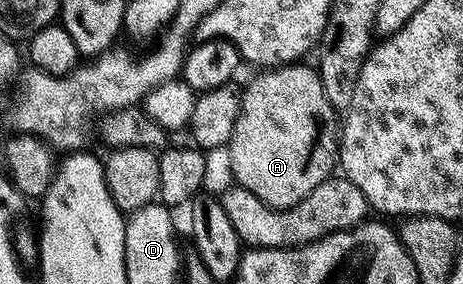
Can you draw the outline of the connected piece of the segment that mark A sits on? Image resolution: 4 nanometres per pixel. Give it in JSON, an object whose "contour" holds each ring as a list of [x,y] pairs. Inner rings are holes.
{"contour":[[[291,63],[281,67],[267,68],[265,71],[259,72],[262,73],[259,77],[254,77],[247,83],[246,89],[241,90],[242,110],[236,119],[236,127],[232,131],[232,139],[229,143],[234,181],[244,186],[248,191],[252,191],[252,195],[259,197],[265,205],[269,205],[272,209],[287,209],[296,203],[300,203],[300,199],[304,199],[304,195],[308,195],[320,183],[324,183],[324,179],[331,176],[336,169],[338,142],[340,140],[340,117],[324,91],[322,80],[318,77],[317,68],[310,66],[309,69],[308,66],[302,64],[306,63]]]}

